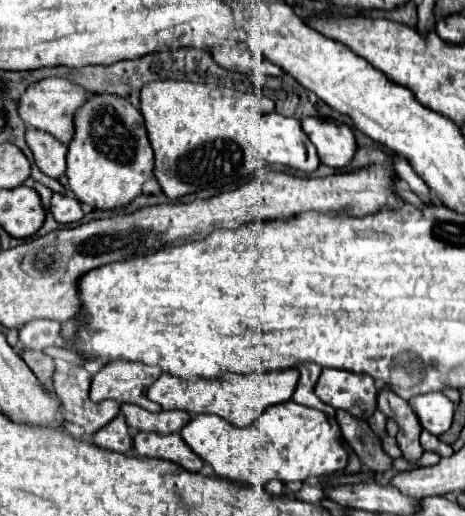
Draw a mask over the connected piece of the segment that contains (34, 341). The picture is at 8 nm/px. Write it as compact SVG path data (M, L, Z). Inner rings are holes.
M34 319L20 329L20 341L26 349L42 351L50 345L56 345L60 339L60 323L52 319Z

